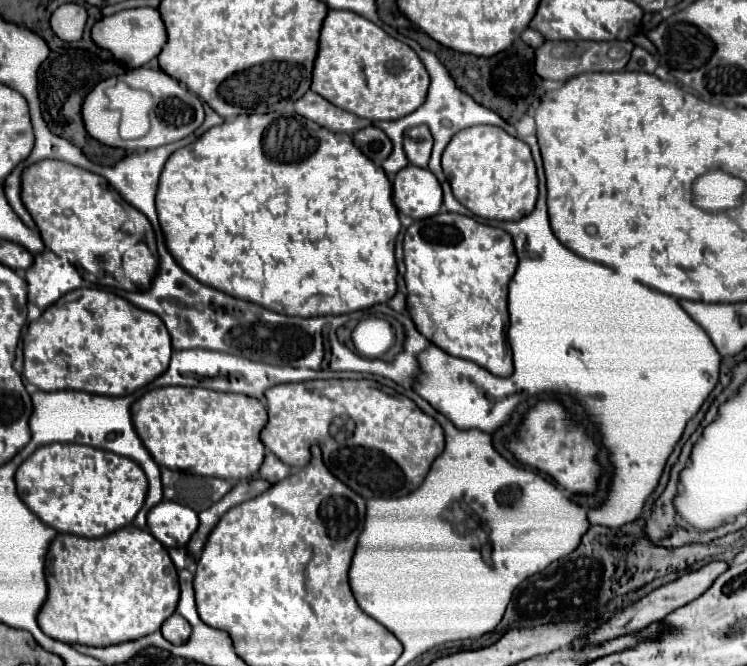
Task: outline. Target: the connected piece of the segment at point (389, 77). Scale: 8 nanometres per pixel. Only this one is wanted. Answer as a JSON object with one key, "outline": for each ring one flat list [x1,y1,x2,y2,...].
{"outline":[[329,10,321,30,319,54,313,68,311,90,325,96,331,104,337,104,347,112,353,112,361,118,375,122,375,120,397,120,415,112,415,108,419,108,425,102,427,88,429,88,429,74,413,48,409,48,401,40,395,40,383,28,379,28,371,20,355,12]]}

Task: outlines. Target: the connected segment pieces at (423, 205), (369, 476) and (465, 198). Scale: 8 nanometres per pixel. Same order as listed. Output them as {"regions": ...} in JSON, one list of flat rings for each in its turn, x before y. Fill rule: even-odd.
{"regions":[[[409,164,393,182,393,200,401,214,413,220,423,220,439,212,443,204,443,190,433,172]],[[375,380,277,384,265,392,265,402,269,424,261,440,281,462,303,468,311,460,311,444,319,444,331,472,365,500,411,494,445,448,445,434,435,418,421,412,405,394,387,392]],[[471,126,457,132,443,152,443,172,457,200,481,218,519,220,535,208,537,170,531,150,499,126]]]}

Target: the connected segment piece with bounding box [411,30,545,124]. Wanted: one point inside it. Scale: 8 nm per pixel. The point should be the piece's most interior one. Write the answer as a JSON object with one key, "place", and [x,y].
{"place":[509,87]}

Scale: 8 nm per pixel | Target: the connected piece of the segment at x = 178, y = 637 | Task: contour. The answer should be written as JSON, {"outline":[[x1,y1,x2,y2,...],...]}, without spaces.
{"outline":[[173,614,173,616,163,624,161,634,163,634,169,642,173,642,173,644,183,644,183,642,189,640,189,636,191,636,191,626,189,626,189,622,187,622,183,616]]}

